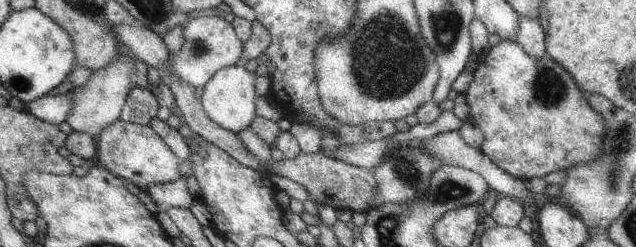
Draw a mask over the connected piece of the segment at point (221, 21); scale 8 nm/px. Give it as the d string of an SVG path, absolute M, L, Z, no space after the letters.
M226 16L193 18L183 27L183 36L185 42L183 42L181 50L168 56L170 74L159 70L163 78L176 77L189 84L189 87L193 86L200 91L218 71L223 69L223 66L237 65L239 58L241 58L242 41L237 37L233 24L227 22Z

